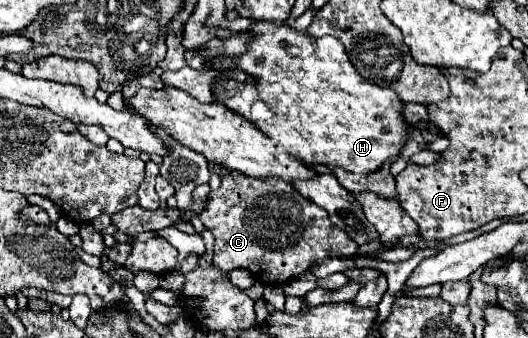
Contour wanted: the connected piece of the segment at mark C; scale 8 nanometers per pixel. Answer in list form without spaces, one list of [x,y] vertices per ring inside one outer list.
[[[231,171],[223,177],[221,187],[217,191],[211,191],[207,199],[207,209],[199,215],[203,225],[211,229],[215,235],[215,255],[213,263],[223,269],[225,273],[243,267],[253,273],[253,277],[265,285],[281,285],[289,281],[291,277],[297,277],[301,273],[307,273],[309,267],[323,257],[329,255],[331,247],[342,247],[338,252],[339,257],[352,257],[358,251],[358,245],[347,237],[345,231],[331,225],[327,211],[319,209],[313,201],[307,201],[291,183],[269,177],[269,179],[251,179],[243,173]]]

